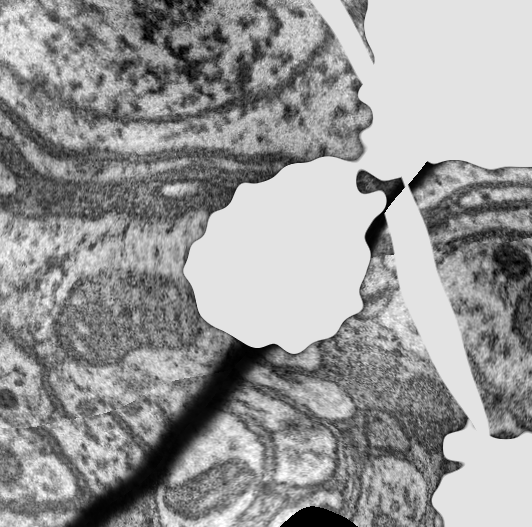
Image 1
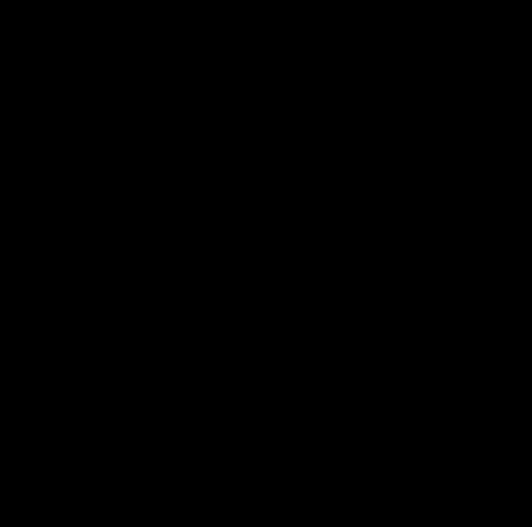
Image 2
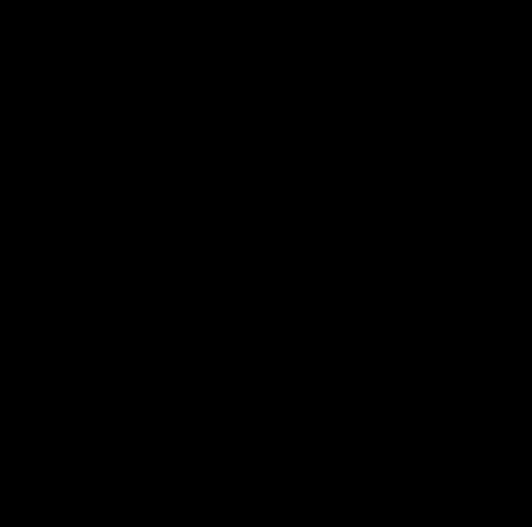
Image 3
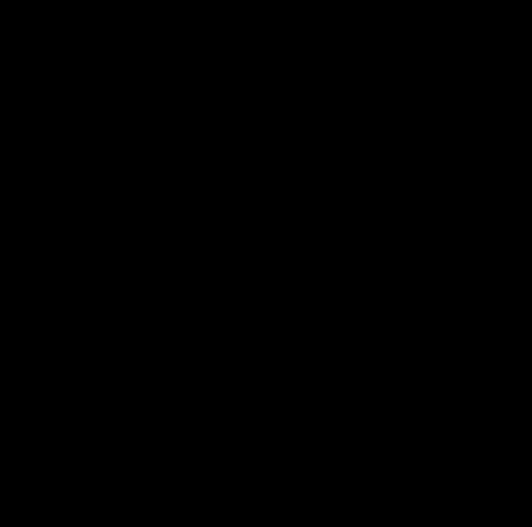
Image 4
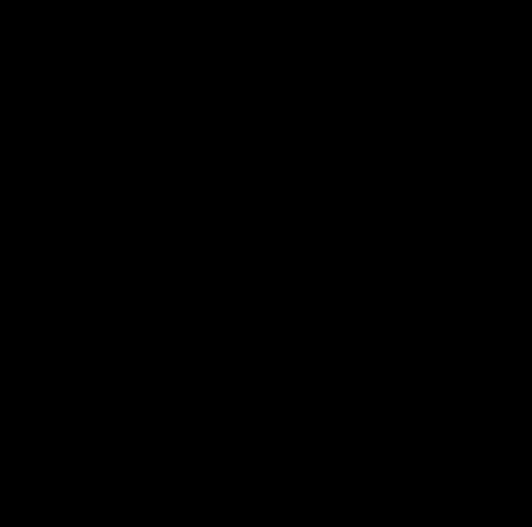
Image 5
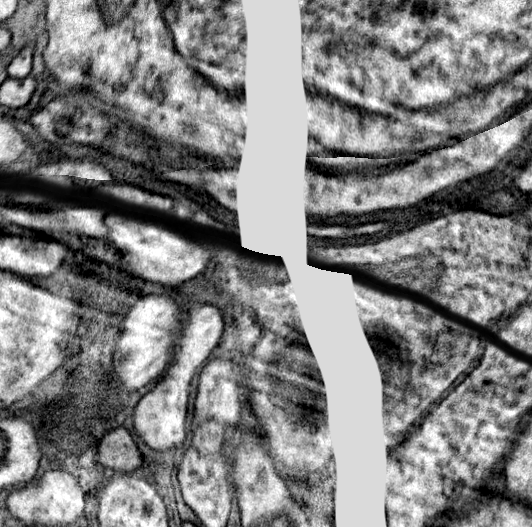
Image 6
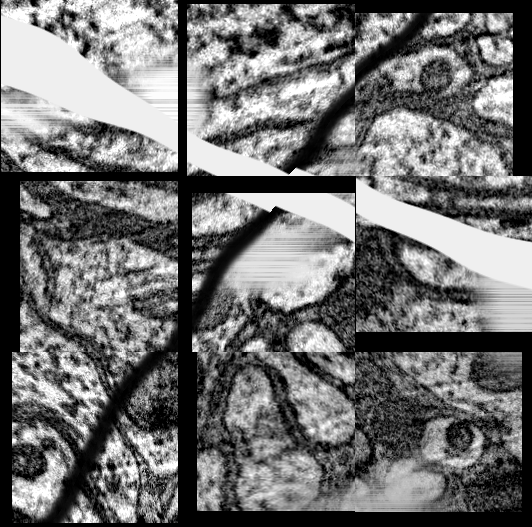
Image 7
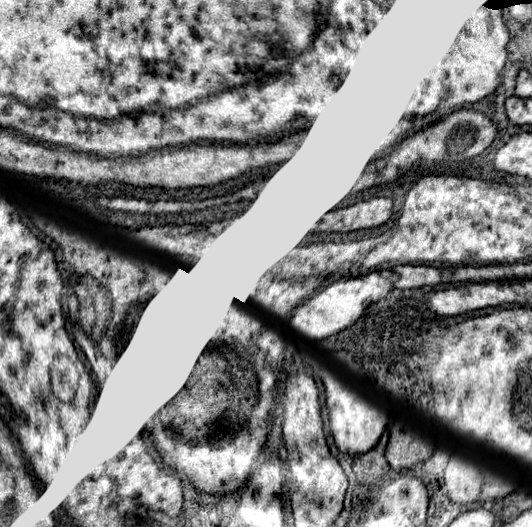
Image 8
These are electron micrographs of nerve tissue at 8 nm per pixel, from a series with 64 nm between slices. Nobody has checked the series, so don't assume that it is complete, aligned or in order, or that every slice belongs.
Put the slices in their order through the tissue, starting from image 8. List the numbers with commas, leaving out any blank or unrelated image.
8, 7, 6, 1

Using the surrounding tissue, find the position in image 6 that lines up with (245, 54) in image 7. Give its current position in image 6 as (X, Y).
(350, 63)

